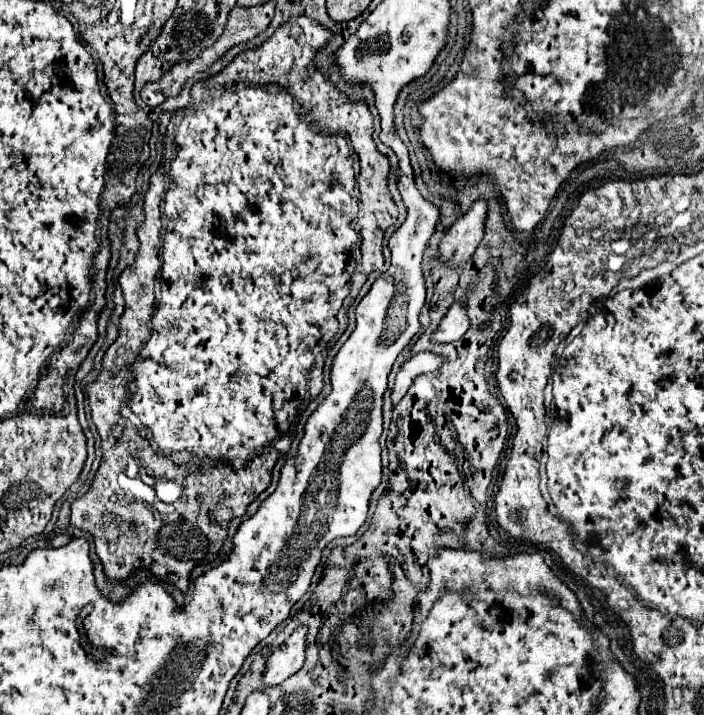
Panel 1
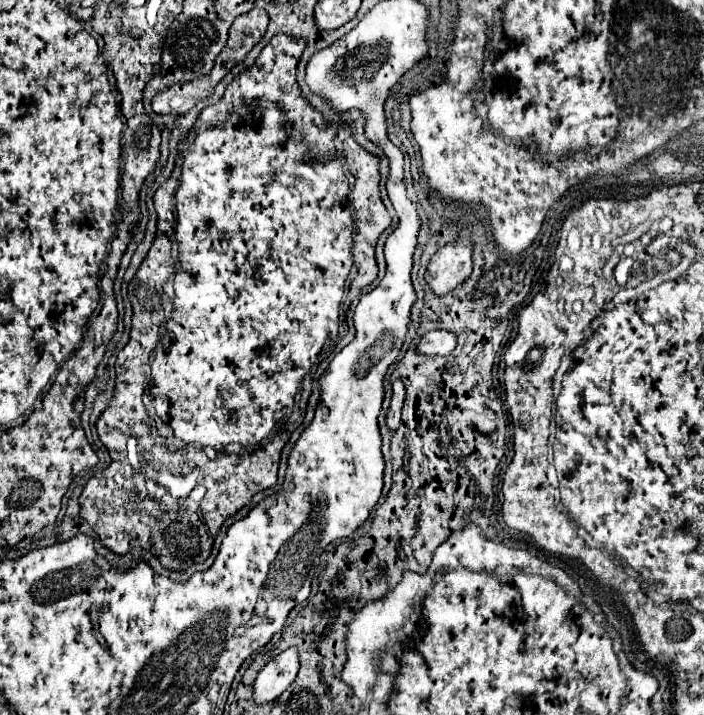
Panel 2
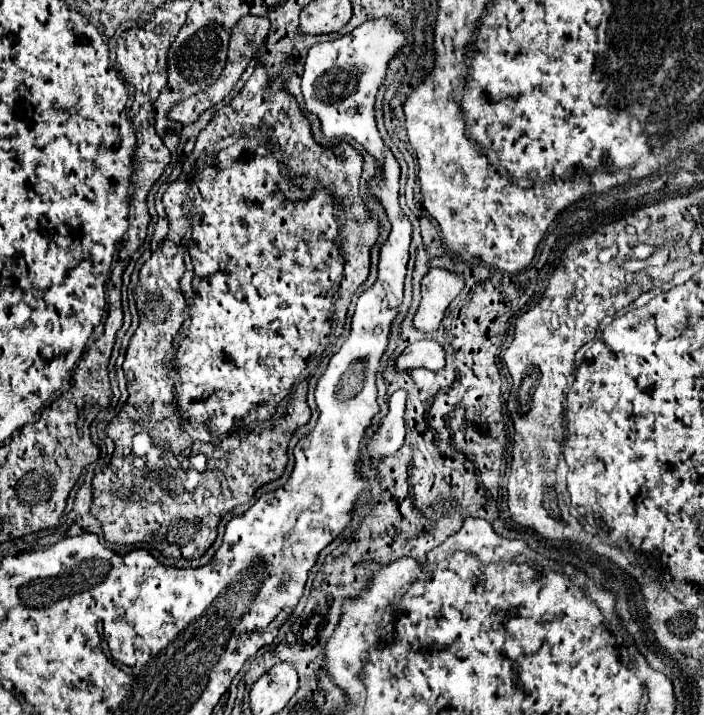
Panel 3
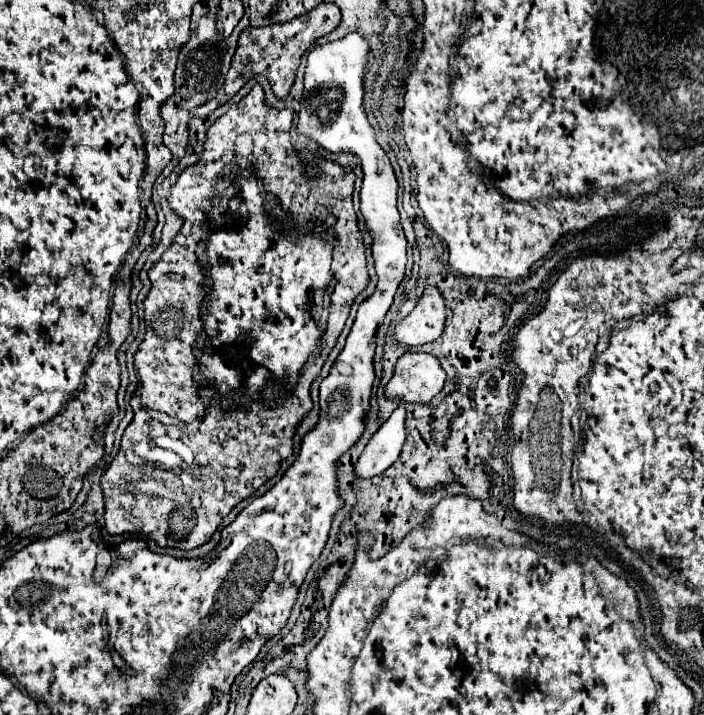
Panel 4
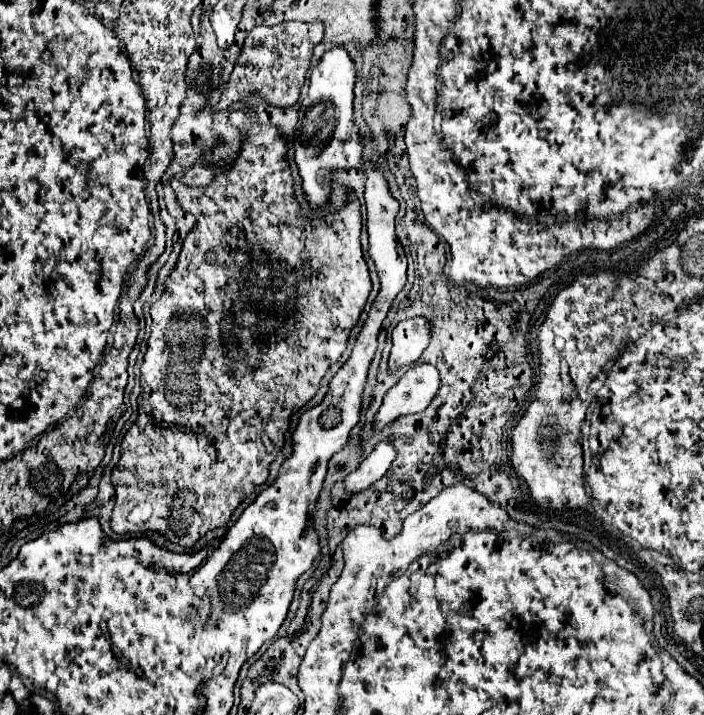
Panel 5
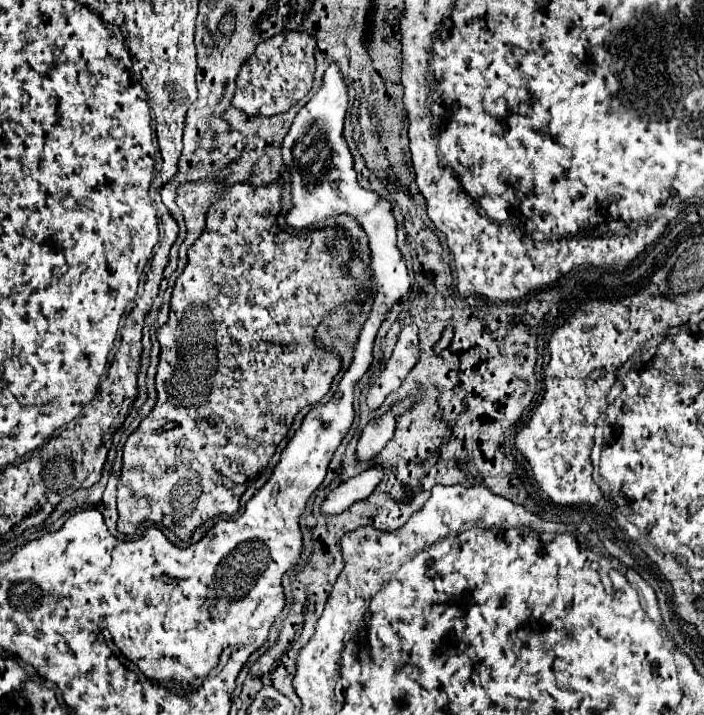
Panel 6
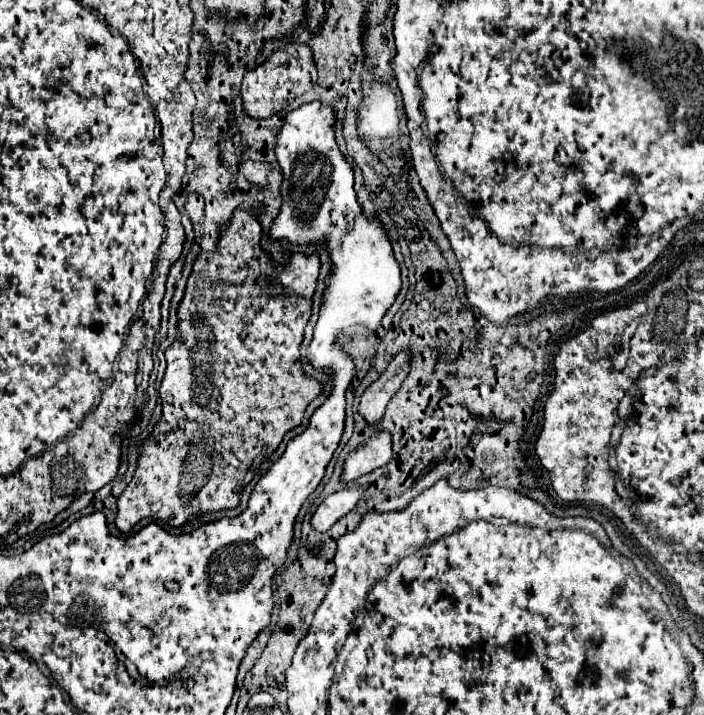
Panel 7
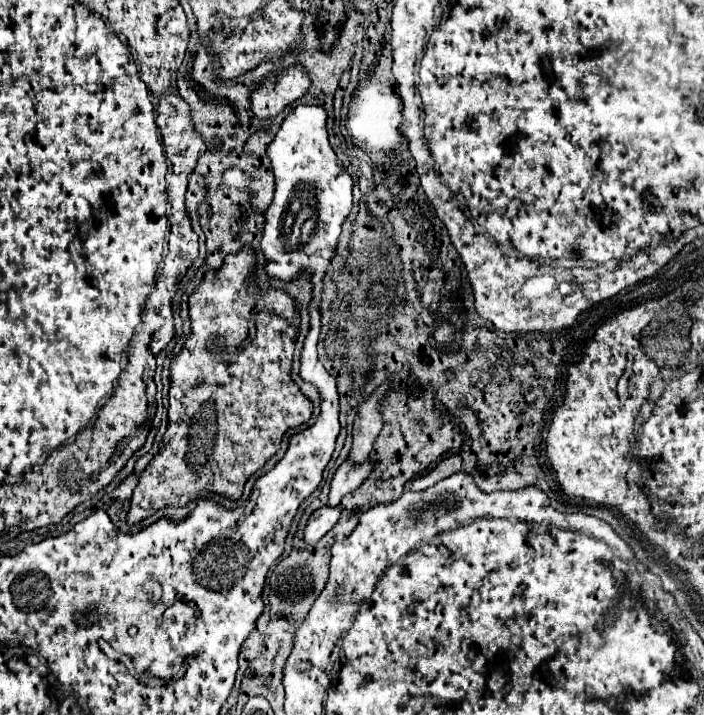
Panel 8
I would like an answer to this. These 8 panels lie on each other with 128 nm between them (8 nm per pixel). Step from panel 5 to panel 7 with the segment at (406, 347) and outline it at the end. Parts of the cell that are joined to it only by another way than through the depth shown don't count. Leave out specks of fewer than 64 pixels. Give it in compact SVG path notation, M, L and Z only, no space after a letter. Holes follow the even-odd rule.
M408 350L398 352L388 364L388 368L382 372L382 376L364 390L358 410L368 424L376 426L376 422L382 418L386 404L398 392L398 388L402 386L404 378L410 372L410 358L412 354Z

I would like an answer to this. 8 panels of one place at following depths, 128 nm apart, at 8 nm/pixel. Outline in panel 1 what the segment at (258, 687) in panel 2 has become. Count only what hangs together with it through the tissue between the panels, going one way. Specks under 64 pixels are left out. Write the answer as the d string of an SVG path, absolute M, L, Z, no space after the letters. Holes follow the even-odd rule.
M298 626L284 644L274 648L264 670L266 686L282 684L286 678L290 678L302 668L306 652L306 632L306 626Z

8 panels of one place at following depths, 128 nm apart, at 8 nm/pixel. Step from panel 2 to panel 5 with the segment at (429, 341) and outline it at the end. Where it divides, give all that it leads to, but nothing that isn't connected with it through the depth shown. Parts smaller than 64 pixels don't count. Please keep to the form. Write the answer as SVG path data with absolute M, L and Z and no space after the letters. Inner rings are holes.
M416 364L386 392L384 402L376 414L376 428L392 422L404 414L418 414L426 410L440 388L440 374L432 364Z

